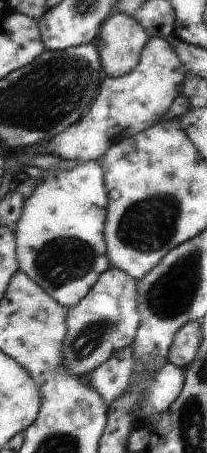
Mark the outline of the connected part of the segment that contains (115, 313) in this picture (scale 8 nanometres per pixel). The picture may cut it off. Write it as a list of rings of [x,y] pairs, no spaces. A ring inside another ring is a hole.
[[[120,269],[104,271],[89,294],[68,310],[68,334],[62,343],[62,369],[74,377],[86,377],[96,367],[108,361],[116,351],[133,345],[140,329],[137,305],[137,281]]]

